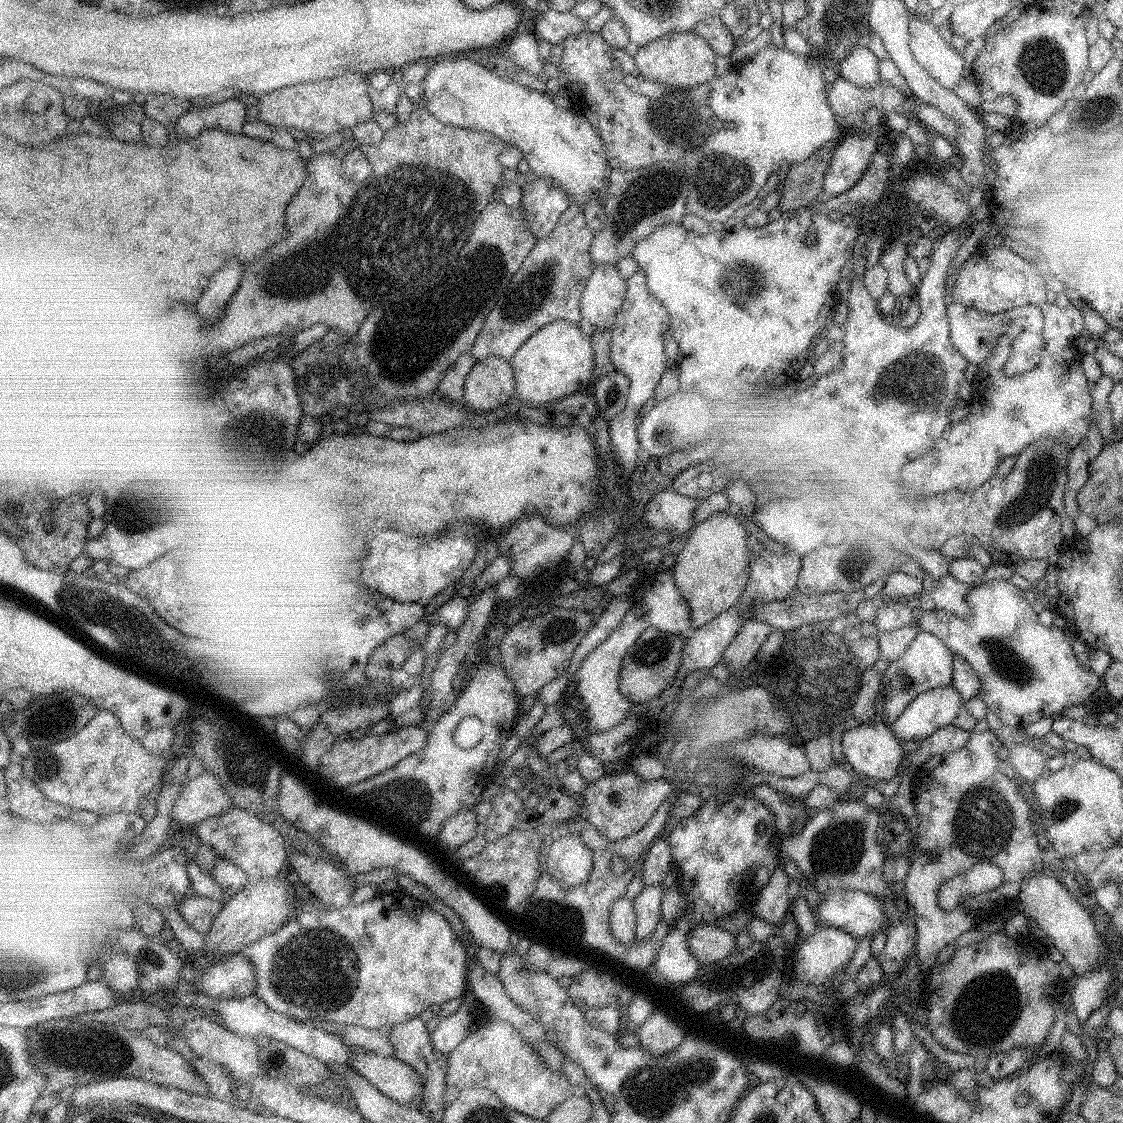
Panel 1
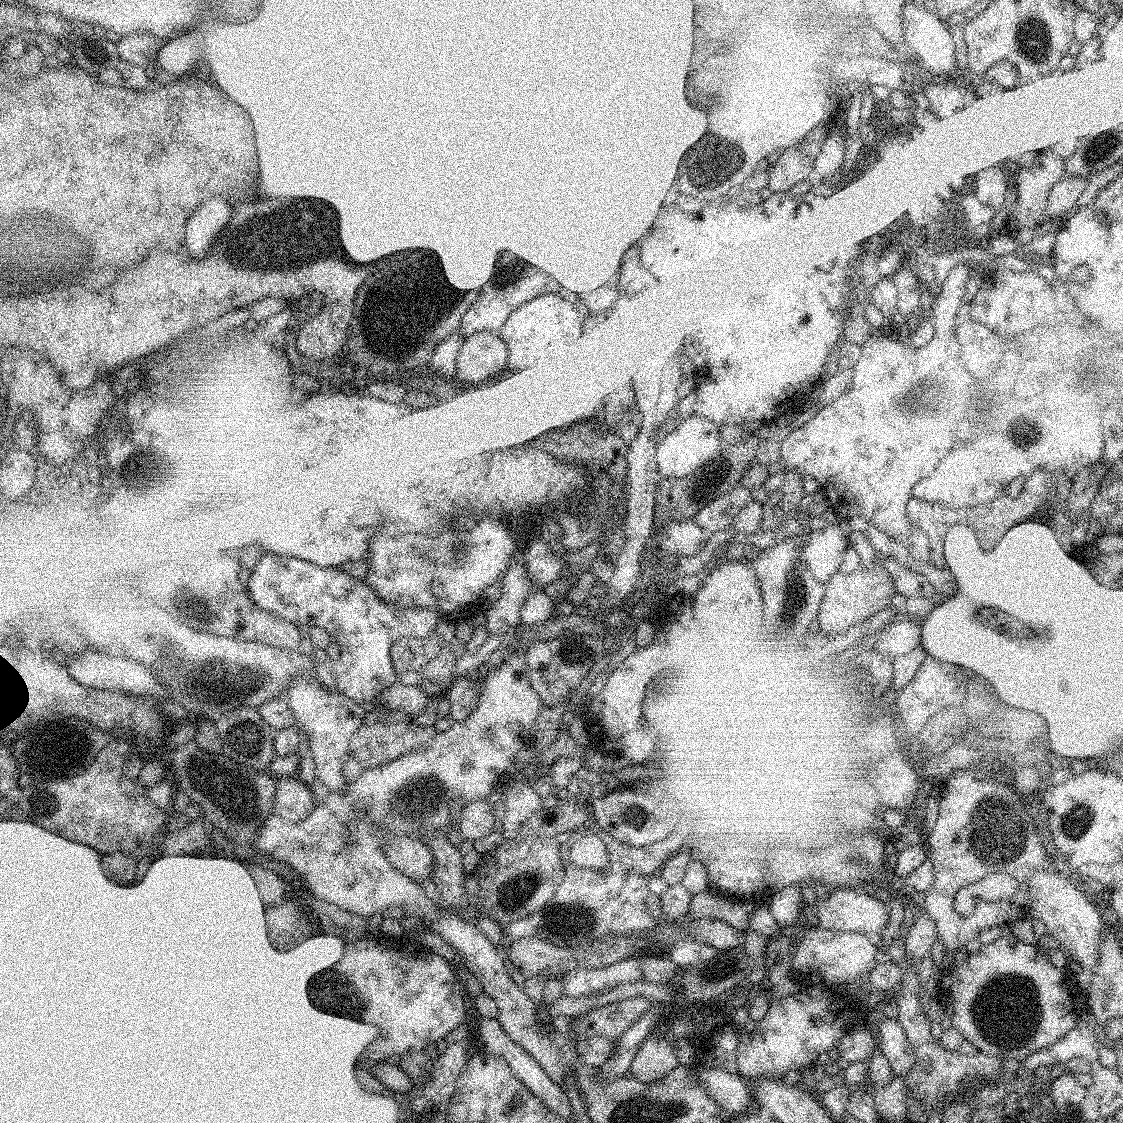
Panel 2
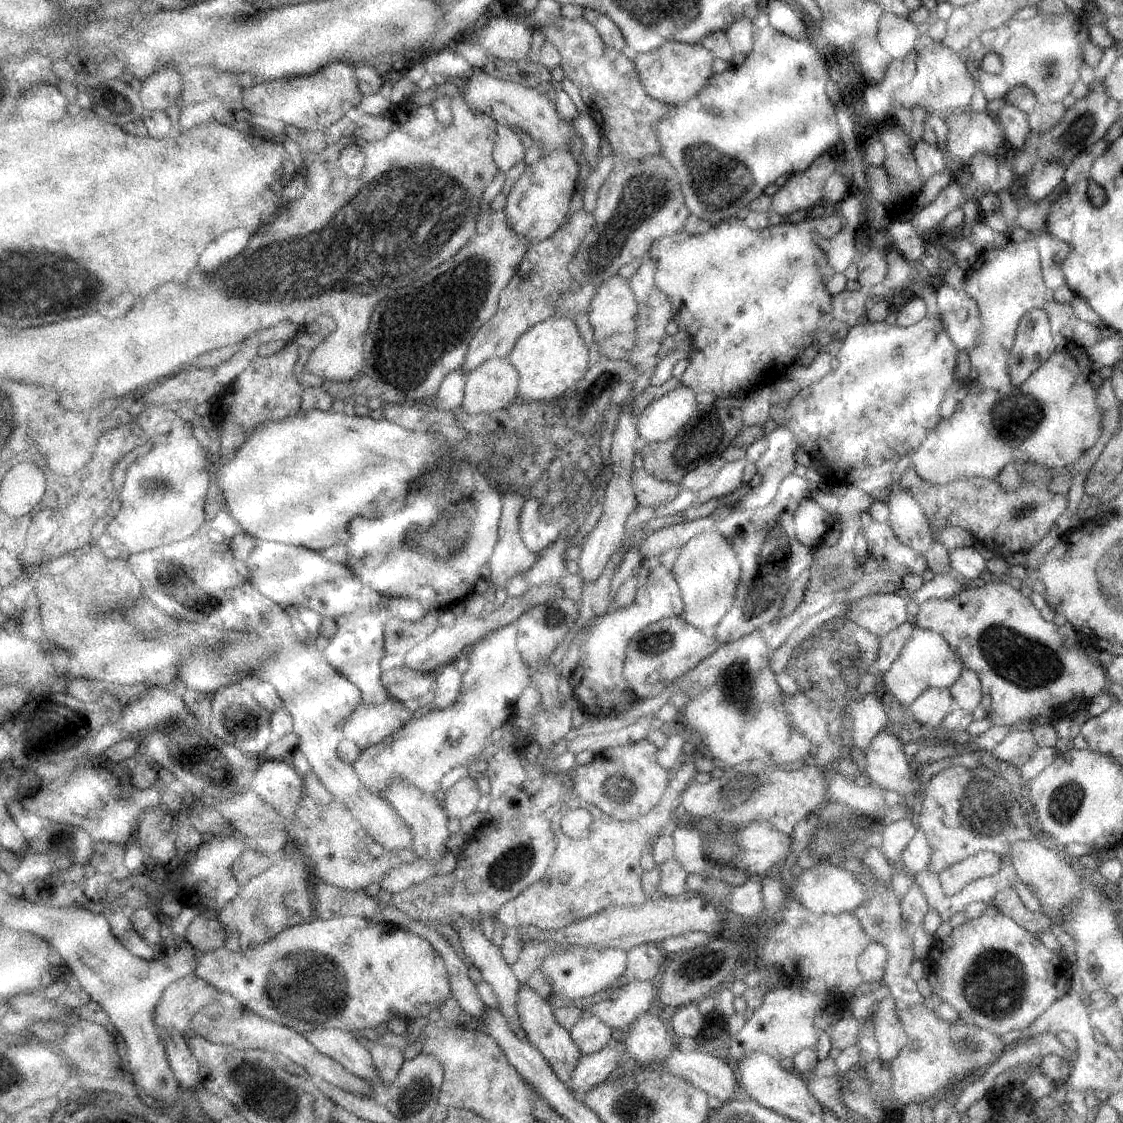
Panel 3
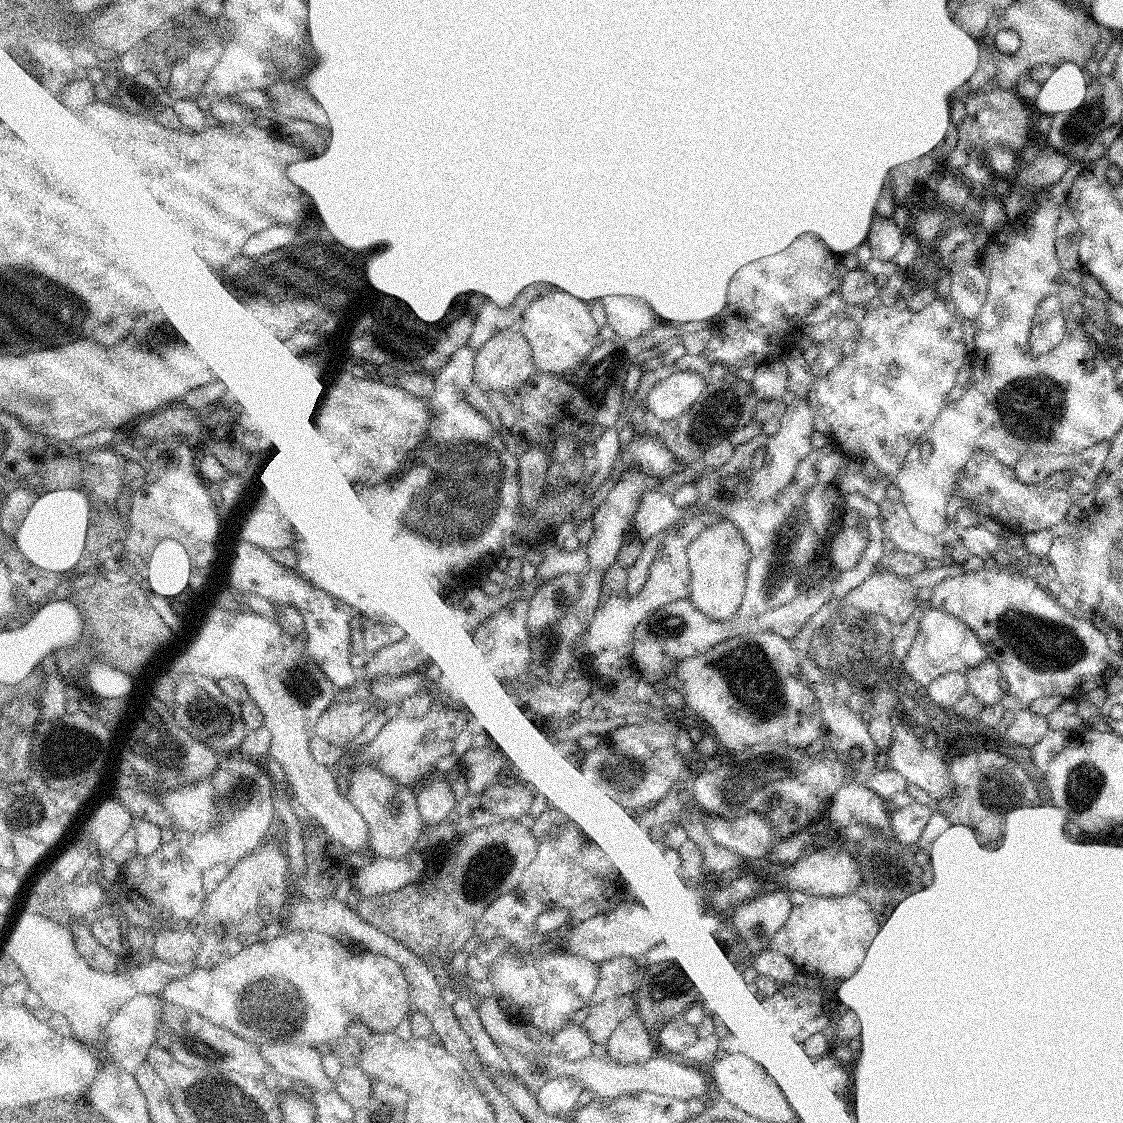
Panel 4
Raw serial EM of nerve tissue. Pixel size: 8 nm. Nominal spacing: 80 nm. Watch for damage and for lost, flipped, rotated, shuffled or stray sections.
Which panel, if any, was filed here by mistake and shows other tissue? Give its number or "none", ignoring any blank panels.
none

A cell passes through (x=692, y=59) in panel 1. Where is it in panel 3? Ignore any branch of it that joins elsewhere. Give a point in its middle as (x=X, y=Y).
(x=674, y=73)

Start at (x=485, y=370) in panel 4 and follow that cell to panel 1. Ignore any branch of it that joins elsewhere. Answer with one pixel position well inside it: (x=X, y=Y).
(x=492, y=383)

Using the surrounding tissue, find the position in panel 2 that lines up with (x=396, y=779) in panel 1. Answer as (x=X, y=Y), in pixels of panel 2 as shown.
(x=420, y=771)

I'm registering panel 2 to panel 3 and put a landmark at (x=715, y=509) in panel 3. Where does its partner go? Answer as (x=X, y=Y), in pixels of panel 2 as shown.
(x=733, y=548)

